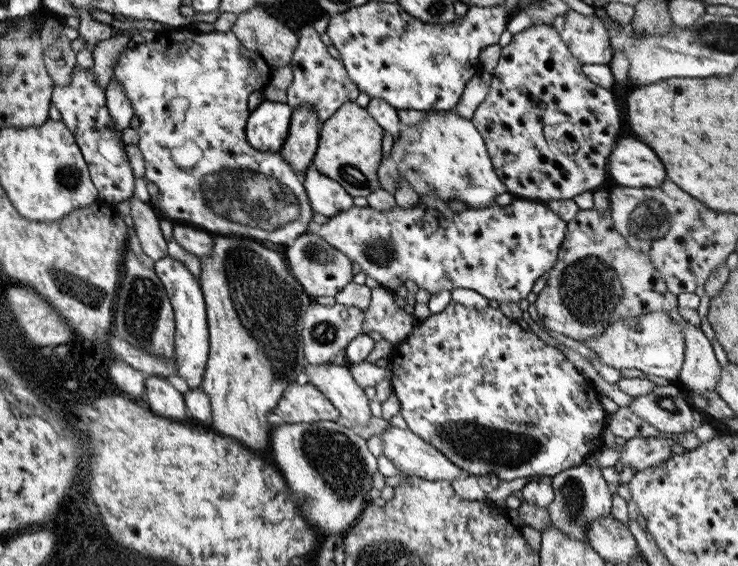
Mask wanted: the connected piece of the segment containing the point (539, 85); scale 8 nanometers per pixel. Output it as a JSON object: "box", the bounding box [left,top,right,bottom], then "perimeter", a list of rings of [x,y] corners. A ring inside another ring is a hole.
{"box":[471,23,623,203],"perimeter":[[[539,23],[526,28],[524,32],[514,34],[512,42],[502,48],[498,65],[491,72],[494,80],[489,96],[478,105],[471,121],[483,136],[494,172],[497,172],[498,178],[506,185],[507,192],[515,198],[543,203],[549,200],[568,200],[582,192],[595,191],[606,182],[606,178],[610,178],[607,171],[608,158],[613,146],[623,135],[620,132],[623,128],[620,108],[616,104],[613,90],[592,83],[582,67],[552,25]],[[550,122],[572,122],[582,130],[584,136],[576,154],[570,154],[562,162],[552,158],[554,148],[550,148],[542,136],[544,124]]]}

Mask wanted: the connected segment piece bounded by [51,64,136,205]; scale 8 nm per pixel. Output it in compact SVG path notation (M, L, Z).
M76 64L71 77L72 82L68 86L54 86L51 103L58 108L62 114L61 121L73 133L99 197L117 205L130 199L135 190L136 177L128 160L128 148L122 140L122 132L117 131L113 125L106 106L105 90L98 86L94 69L84 70Z

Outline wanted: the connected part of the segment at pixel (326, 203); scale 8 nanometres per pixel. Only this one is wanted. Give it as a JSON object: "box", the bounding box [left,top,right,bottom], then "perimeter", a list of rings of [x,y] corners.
{"box":[302,165,354,218],"perimeter":[[[314,165],[306,169],[302,181],[313,212],[330,218],[354,206],[353,196],[341,184],[324,176]]]}

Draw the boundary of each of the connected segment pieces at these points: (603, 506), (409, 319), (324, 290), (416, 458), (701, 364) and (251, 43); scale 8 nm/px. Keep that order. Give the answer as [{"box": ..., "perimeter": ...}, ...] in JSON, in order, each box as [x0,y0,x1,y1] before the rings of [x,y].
[{"box":[547,462,613,543],"perimeter":[[[584,462],[555,474],[551,477],[551,485],[555,497],[547,509],[553,526],[568,536],[588,543],[586,531],[590,523],[601,516],[611,515],[613,487],[604,480],[601,467]]]},{"box":[363,286,417,344],"perimeter":[[[382,286],[371,288],[369,307],[363,311],[363,332],[379,332],[392,344],[401,343],[410,334],[417,319],[395,304],[396,294]]]},{"box":[286,233,352,298],"perimeter":[[[303,233],[296,237],[294,244],[286,246],[286,263],[294,278],[311,298],[318,296],[336,296],[349,282],[352,282],[352,262],[338,249],[322,237],[312,233]]]},{"box":[379,425,472,482],"perimeter":[[[390,425],[379,436],[383,440],[382,452],[384,456],[387,456],[388,460],[391,460],[394,466],[404,475],[414,475],[431,481],[447,480],[449,482],[456,477],[472,475],[472,473],[458,468],[451,460],[448,460],[448,457],[444,456],[439,450],[436,450],[429,442],[422,440],[410,429],[404,430]]]},{"box":[677,323,719,391],"perimeter":[[[688,323],[681,328],[685,342],[684,364],[677,382],[687,390],[714,391],[719,377],[719,363],[714,355],[712,343],[702,329]]]},{"box":[231,4,298,69],"perimeter":[[[262,4],[240,13],[231,32],[251,53],[260,55],[274,69],[291,66],[298,36],[264,11]]]}]

